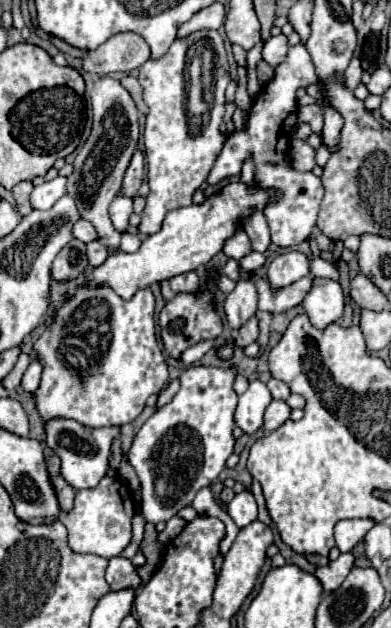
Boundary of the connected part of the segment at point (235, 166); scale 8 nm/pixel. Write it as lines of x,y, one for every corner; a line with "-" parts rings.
300,42
288,50
288,56
284,62
280,62
274,68
272,80
260,90
254,106
248,112
248,122
244,132
234,132
228,136
218,160
214,162
208,182
216,184
226,176
236,176
240,174
242,162
248,154
254,156
256,160
256,170
254,178
260,186
264,188
278,188
282,190
282,200
270,204
264,208
264,216
270,226
272,242
276,246
294,246
306,240
314,226
316,226
316,216
320,208
320,200
324,196
324,186
322,180
316,178
312,172
296,172
290,168
286,162
286,150
290,142
290,134
296,126
296,90
302,86
316,84
316,74
314,74
314,64
310,58
310,52
306,46

